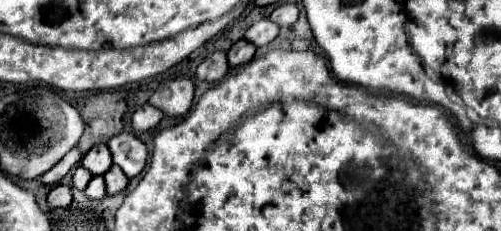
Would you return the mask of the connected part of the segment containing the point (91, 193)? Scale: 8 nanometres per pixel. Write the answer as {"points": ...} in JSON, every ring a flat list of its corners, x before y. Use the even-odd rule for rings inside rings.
{"points":[[99,175,99,177,93,177,93,179,89,181,89,185,87,185,87,189,85,189,85,195,87,195,89,199,103,199,103,197,105,197,105,181,103,181,101,175]]}

